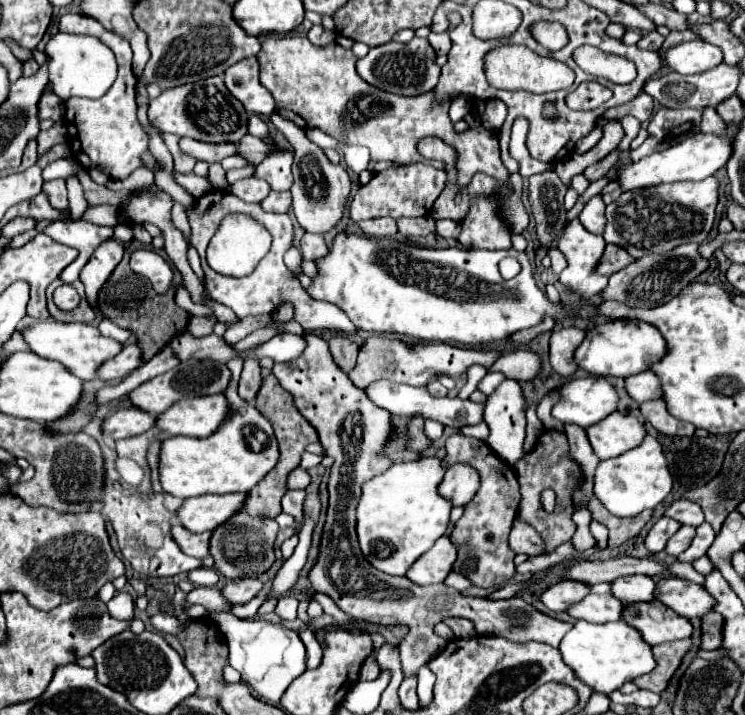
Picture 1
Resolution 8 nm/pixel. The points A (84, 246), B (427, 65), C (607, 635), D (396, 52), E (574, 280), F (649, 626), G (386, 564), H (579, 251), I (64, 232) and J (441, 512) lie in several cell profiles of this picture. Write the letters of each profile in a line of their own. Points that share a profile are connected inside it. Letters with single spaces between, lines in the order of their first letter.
A I
B D
C
E H
F
G J

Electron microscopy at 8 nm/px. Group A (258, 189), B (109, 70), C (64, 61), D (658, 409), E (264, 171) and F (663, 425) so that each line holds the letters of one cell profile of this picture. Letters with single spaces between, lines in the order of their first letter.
A
B C
D F
E

